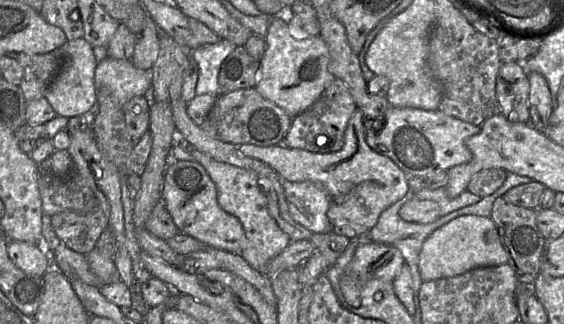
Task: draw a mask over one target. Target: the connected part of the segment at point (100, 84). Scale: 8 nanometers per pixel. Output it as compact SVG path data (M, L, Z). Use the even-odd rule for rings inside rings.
M110 56L98 62L95 71L97 91L109 89L122 107L133 97L149 95L152 79L151 70L139 69L129 60Z

